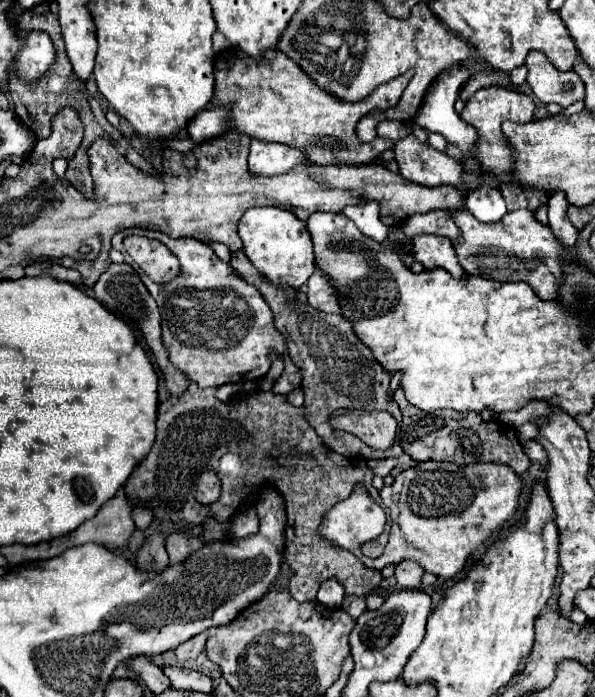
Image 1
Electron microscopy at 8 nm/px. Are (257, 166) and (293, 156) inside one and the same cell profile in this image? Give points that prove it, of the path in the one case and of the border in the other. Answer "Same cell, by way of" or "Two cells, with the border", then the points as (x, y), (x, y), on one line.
Same cell, by way of (282, 163)

